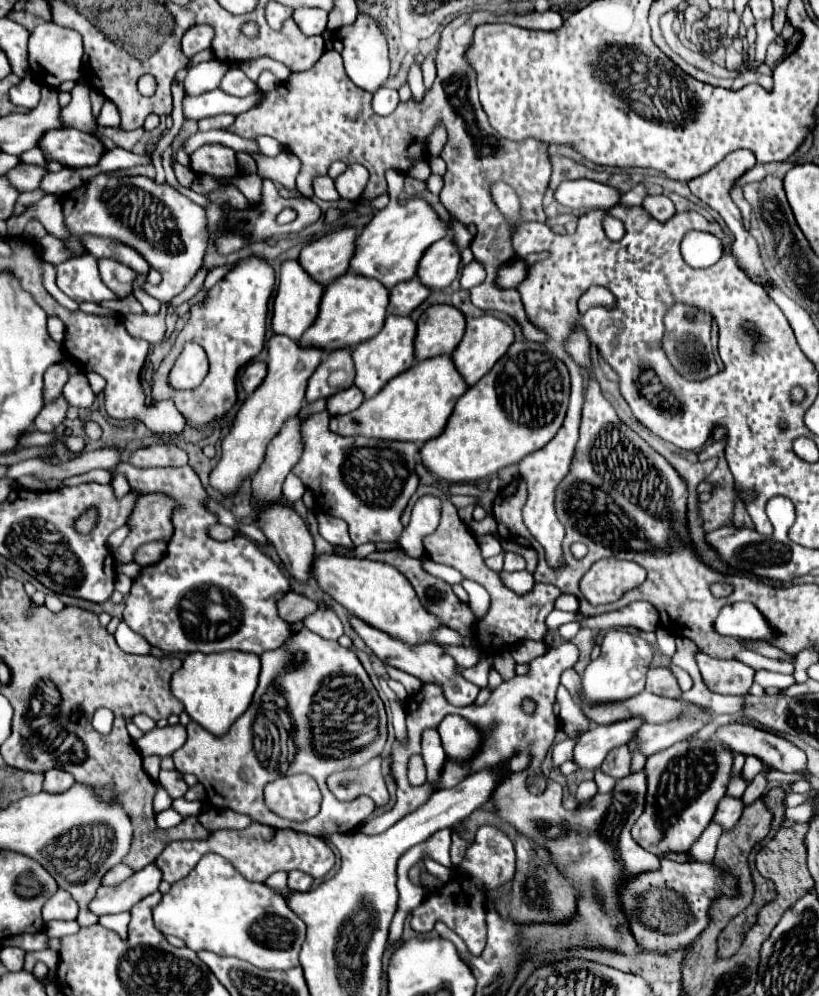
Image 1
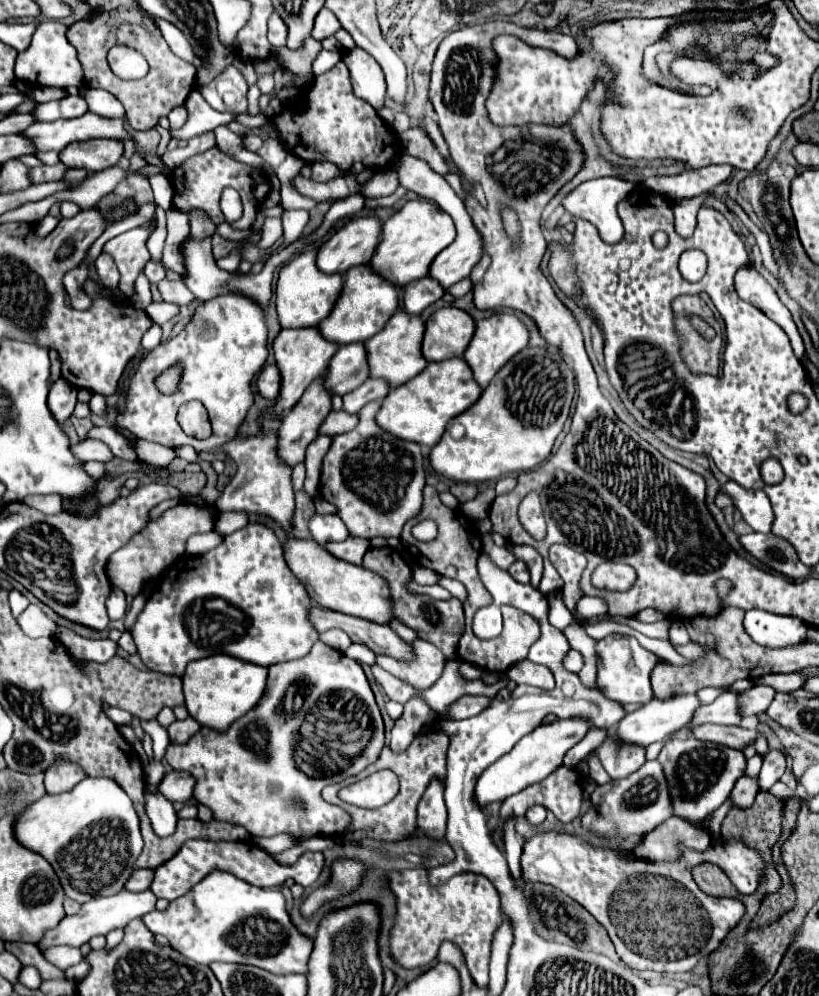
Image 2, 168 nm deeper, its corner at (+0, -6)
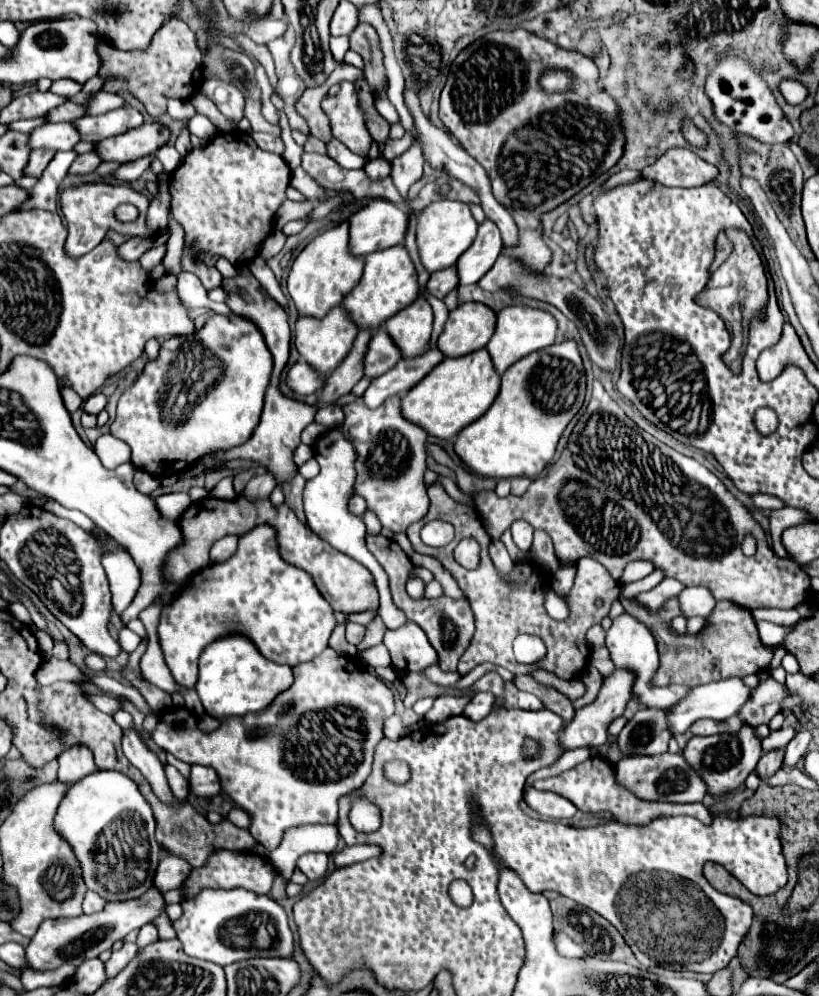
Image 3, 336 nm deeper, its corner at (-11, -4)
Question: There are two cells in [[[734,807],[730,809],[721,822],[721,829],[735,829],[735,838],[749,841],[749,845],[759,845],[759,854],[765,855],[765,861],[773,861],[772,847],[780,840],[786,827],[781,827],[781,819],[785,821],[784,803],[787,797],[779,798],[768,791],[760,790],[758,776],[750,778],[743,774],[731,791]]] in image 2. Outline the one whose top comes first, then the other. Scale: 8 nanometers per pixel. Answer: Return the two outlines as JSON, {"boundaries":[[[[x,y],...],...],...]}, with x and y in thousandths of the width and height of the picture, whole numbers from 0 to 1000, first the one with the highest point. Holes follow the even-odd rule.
{"boundaries":[[[[907,777],[897,786],[891,801],[897,810],[913,812],[922,805],[922,799],[927,794],[926,779],[916,781],[916,778]]],[[[928,793],[913,812],[894,810],[880,825],[880,832],[897,832],[899,842],[927,848],[927,857],[934,858],[934,864],[944,864],[943,850],[960,832],[954,830],[954,822],[958,824],[960,803],[961,800],[951,801],[939,793]]]]}

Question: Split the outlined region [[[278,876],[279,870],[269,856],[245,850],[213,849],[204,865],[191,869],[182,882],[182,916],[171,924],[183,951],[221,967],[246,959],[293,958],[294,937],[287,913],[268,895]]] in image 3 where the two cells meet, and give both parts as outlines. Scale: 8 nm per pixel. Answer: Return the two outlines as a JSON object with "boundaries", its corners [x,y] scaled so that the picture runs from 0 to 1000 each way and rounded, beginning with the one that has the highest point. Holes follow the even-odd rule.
{"boundaries":[[[[260,852],[249,868],[236,871],[226,885],[222,886],[223,904],[232,904],[248,893],[287,893],[294,891],[310,897],[327,898],[336,888],[341,873],[337,873],[331,861],[315,856],[286,852]]],[[[248,893],[239,901],[222,904],[222,920],[209,925],[216,943],[220,944],[223,955],[232,961],[248,965],[258,965],[275,971],[280,967],[289,967],[310,962],[349,962],[359,961],[359,941],[353,930],[350,917],[338,904],[327,898],[310,897],[303,893]]]]}

